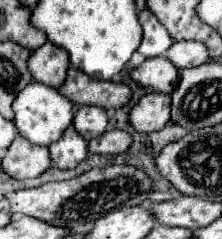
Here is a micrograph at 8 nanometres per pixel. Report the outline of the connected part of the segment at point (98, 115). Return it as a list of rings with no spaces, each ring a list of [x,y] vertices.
[[[80,107],[74,117],[74,127],[86,141],[90,141],[106,131],[108,115],[102,107]]]

